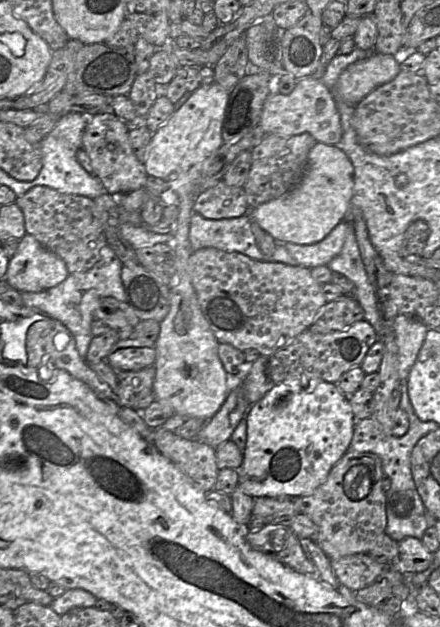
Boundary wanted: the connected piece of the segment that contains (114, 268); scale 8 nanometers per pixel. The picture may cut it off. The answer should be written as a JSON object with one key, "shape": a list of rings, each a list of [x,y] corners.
{"shape":[[[106,245],[101,250],[99,261],[88,271],[71,273],[57,286],[41,292],[20,292],[23,305],[37,308],[63,323],[73,334],[79,355],[85,358],[94,337],[91,323],[100,300],[113,297],[121,302],[127,302],[127,294],[121,278],[122,267],[122,261],[113,249]]]}

